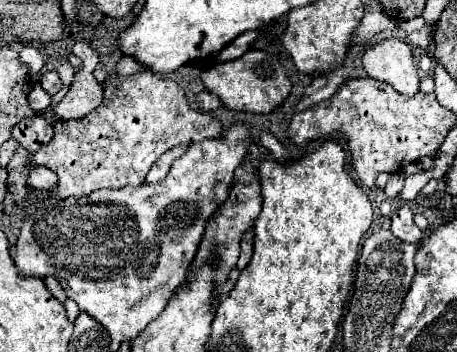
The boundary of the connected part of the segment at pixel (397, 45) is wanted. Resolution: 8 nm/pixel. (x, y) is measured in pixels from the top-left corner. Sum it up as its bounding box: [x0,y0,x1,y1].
[363,39,419,95]

